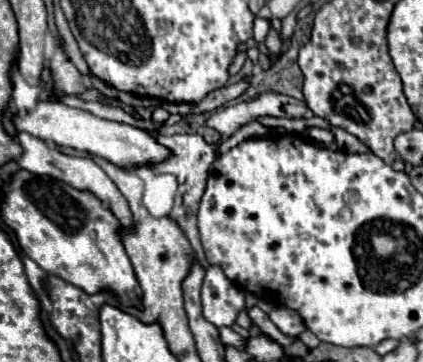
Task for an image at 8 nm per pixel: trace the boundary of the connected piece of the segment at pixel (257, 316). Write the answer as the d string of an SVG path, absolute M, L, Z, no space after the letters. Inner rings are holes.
M259 307L249 309L249 317L251 317L251 321L253 321L263 333L267 333L269 337L273 337L277 343L281 343L281 345L291 345L291 343L295 341L295 337L289 337L289 335L281 333L281 331L271 323L271 319L269 319Z

